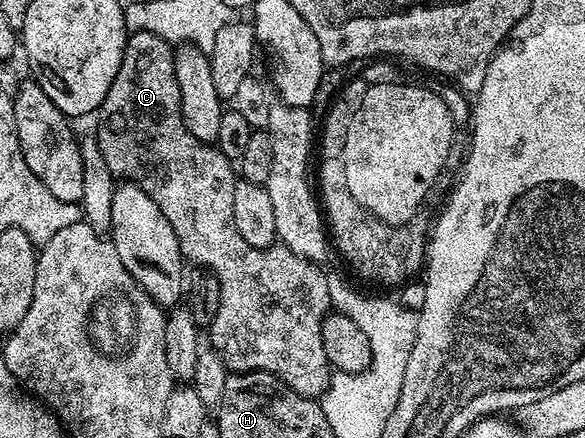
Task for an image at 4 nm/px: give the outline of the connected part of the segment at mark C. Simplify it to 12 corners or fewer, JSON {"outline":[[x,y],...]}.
{"outline":[[132,31],[99,107],[116,180],[211,271],[210,346],[310,399],[333,374],[318,263],[249,245],[236,168],[189,133],[175,52]]}

